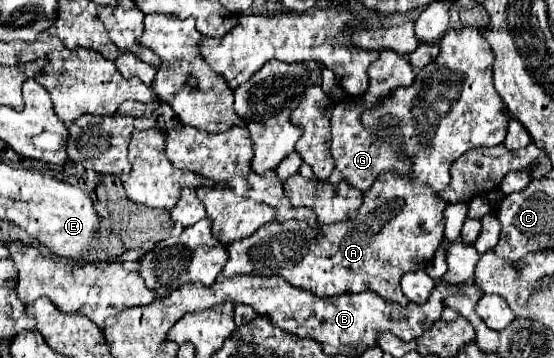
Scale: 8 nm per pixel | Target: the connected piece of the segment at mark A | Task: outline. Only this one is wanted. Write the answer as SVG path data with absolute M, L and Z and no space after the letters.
M451 28L451 30L447 30L445 34L443 34L443 38L439 40L439 48L441 48L441 52L439 52L439 56L437 56L437 60L433 62L433 64L429 64L429 66L425 66L423 70L419 70L417 72L417 76L415 76L415 84L411 84L409 88L397 88L387 100L383 100L383 104L379 104L377 108L373 108L373 110L367 110L367 112L363 112L363 124L365 124L365 128L369 130L369 132L377 132L377 130L373 130L373 126L375 126L375 122L381 118L381 116L385 116L385 114L391 114L393 118L395 118L395 122L397 122L397 136L399 136L399 140L403 142L403 148L407 150L407 154L409 154L409 158L411 158L411 162L413 162L413 180L409 180L409 178L399 178L397 174L393 174L393 172L383 172L383 174L379 174L379 178L375 180L375 184L363 194L363 204L361 204L361 210L359 210L359 214L357 214L357 218L355 220L349 220L349 222L345 222L345 224L315 224L315 226L311 226L307 220L287 220L287 222L269 222L269 224L265 224L265 226L261 226L253 236L249 236L249 240L237 240L237 244L229 244L229 262L227 262L227 266L225 266L225 270L223 270L223 276L235 276L235 274L251 274L251 272L255 272L255 266L253 266L253 262L273 262L273 276L281 276L281 278L285 278L291 286L295 286L295 288L301 288L301 290L307 290L307 292L313 292L315 296L321 296L321 298L331 298L331 296L341 296L341 294L359 294L359 292L375 292L375 294L379 294L383 300L387 300L387 302L393 302L393 304L401 304L401 306L405 306L405 304L409 304L409 300L407 300L407 296L401 292L401 284L399 284L399 280L401 280L401 276L403 274L407 274L407 272L417 272L417 270L421 270L421 268L425 268L427 266L427 262L429 260L433 260L433 256L435 256L435 252L437 252L437 248L439 248L439 244L441 244L441 240L443 240L443 228L445 228L445 218L443 218L443 210L445 210L445 206L447 206L447 202L445 200L441 200L441 198L437 198L435 194L437 192L441 192L441 190L445 190L445 186L449 184L449 180L451 180L451 176L449 176L449 168L451 168L451 164L461 156L461 154L465 154L467 150L471 150L471 148L477 148L477 146L497 146L497 144L501 144L503 140L505 140L505 134L507 134L507 126L509 126L509 114L505 114L503 112L503 100L497 96L497 90L495 90L495 86L493 86L493 52L491 52L491 48L489 48L489 44L485 44L485 38L483 38L483 34L481 34L481 30L479 28Z

